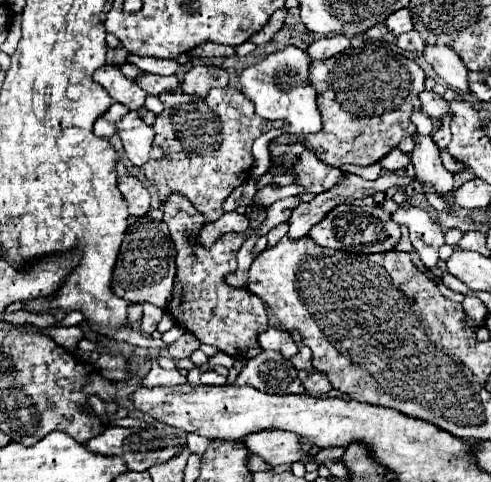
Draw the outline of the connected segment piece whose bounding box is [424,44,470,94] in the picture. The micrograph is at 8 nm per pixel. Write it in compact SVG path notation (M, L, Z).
M428 44L424 48L424 58L432 64L434 72L456 92L470 92L468 70L464 68L460 56L446 44Z

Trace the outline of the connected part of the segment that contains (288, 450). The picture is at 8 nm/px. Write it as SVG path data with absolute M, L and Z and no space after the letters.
M264 430L246 436L244 442L252 454L262 456L268 464L294 464L302 460L314 460L314 456L302 448L300 438L292 432Z

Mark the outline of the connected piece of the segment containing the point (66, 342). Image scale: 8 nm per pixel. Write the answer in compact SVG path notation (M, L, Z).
M54 326L48 330L42 330L46 336L50 336L56 344L60 344L66 350L76 350L78 342L84 338L84 330L80 326Z

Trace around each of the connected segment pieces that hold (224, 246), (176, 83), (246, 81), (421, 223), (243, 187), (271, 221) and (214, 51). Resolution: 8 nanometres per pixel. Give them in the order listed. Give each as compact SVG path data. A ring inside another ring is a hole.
M174 194L164 204L164 222L170 228L170 236L176 244L176 278L168 312L176 318L176 324L190 330L200 342L216 346L220 352L234 360L250 360L262 352L256 336L268 328L268 312L264 302L244 288L230 288L224 278L236 270L236 254L244 244L244 234L224 234L210 250L198 244L198 232L204 218L196 208L180 194Z
M140 74L136 80L134 80L144 92L150 92L150 94L162 94L162 92L168 92L168 90L176 90L180 88L180 80L176 76L158 76L158 74Z
M286 46L274 54L268 54L264 60L246 68L240 76L242 92L256 104L256 114L268 120L282 120L286 126L280 128L280 134L308 134L322 130L320 110L316 106L316 88L310 86L310 58L308 52L296 46Z
M398 208L392 214L392 220L408 228L410 242L424 266L428 269L435 267L440 246L444 244L444 230L440 224L436 224L422 208Z
M250 178L244 184L240 184L224 202L224 212L234 212L238 206L250 206L256 196L256 180Z
M294 196L284 198L284 200L278 200L276 204L272 204L270 208L267 208L266 220L260 224L260 230L256 230L256 234L258 234L258 236L266 236L274 226L286 222L286 220L290 218L292 210L294 210L298 204L300 204L300 200L294 198Z
M200 44L196 50L188 52L190 58L228 58L234 56L234 48L232 46L220 46L220 44Z

